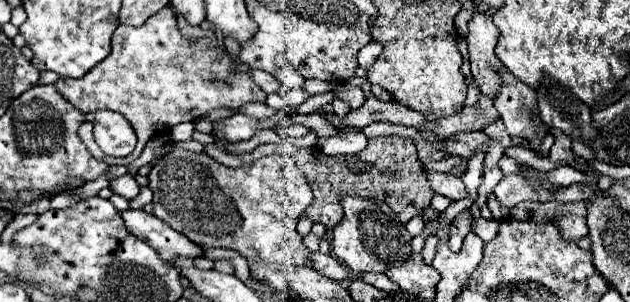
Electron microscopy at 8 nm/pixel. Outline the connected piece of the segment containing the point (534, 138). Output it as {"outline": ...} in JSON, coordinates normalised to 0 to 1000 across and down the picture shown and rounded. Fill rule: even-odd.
{"outline":[[[803,222],[787,228],[787,242],[797,262],[797,288],[784,321],[784,348],[797,381],[803,434],[813,454],[841,467],[841,487],[851,493],[860,454],[867,447],[854,440],[854,414],[848,414],[848,401],[857,401],[854,381],[844,368],[851,301],[822,268]]]}

